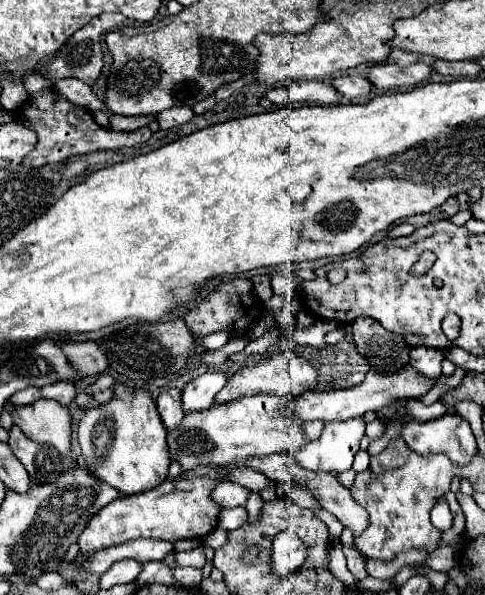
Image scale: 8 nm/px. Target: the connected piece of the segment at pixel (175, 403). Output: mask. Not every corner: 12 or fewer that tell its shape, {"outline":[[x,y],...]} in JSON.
{"outline":[[161,390],[157,408],[167,430],[183,420],[181,390]]}

